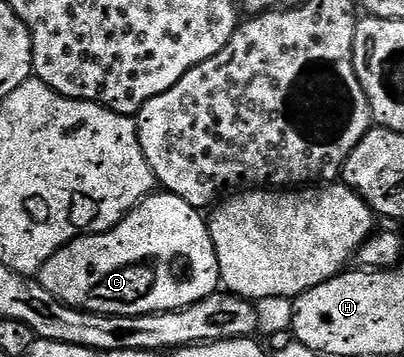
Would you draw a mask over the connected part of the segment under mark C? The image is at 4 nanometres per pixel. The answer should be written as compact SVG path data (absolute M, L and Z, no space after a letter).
M153 193L148 198L143 199L114 229L110 229L101 235L81 235L66 244L62 249L58 249L54 253L54 257L50 257L50 261L46 265L42 265L38 282L54 298L62 300L66 306L76 307L80 311L96 311L99 315L145 315L146 313L158 313L159 311L181 311L183 307L189 307L206 297L217 294L218 288L221 286L220 266L214 249L214 241L208 232L205 216L200 215L203 214L186 201L182 201L182 197L167 193Z

